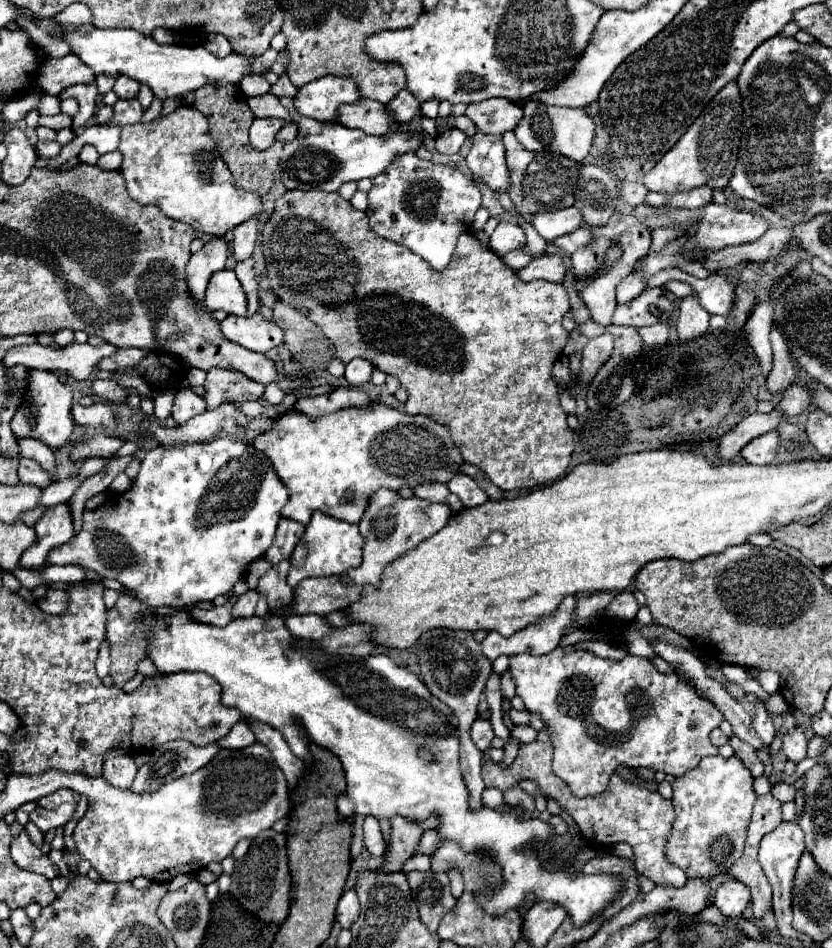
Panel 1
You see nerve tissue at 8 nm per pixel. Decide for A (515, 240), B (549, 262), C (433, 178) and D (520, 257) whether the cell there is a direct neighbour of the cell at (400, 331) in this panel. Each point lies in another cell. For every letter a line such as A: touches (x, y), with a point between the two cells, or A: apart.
A: touches (494, 251)
B: touches (535, 279)
C: touches (412, 251)
D: touches (507, 265)

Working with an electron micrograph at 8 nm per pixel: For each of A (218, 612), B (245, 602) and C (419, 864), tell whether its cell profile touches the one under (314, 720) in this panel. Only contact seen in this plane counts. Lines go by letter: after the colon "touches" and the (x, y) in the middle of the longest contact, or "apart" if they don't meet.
A: touches (207, 622)
B: touches (243, 617)
C: touches (422, 854)

